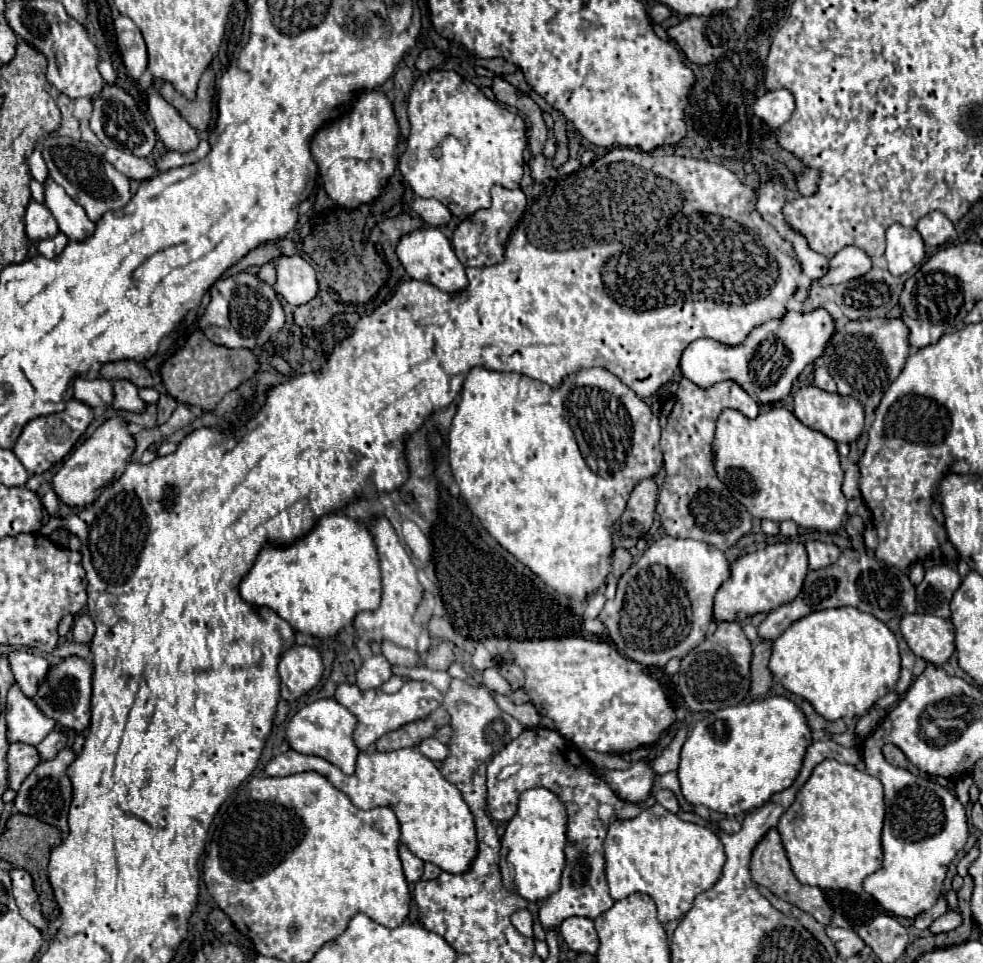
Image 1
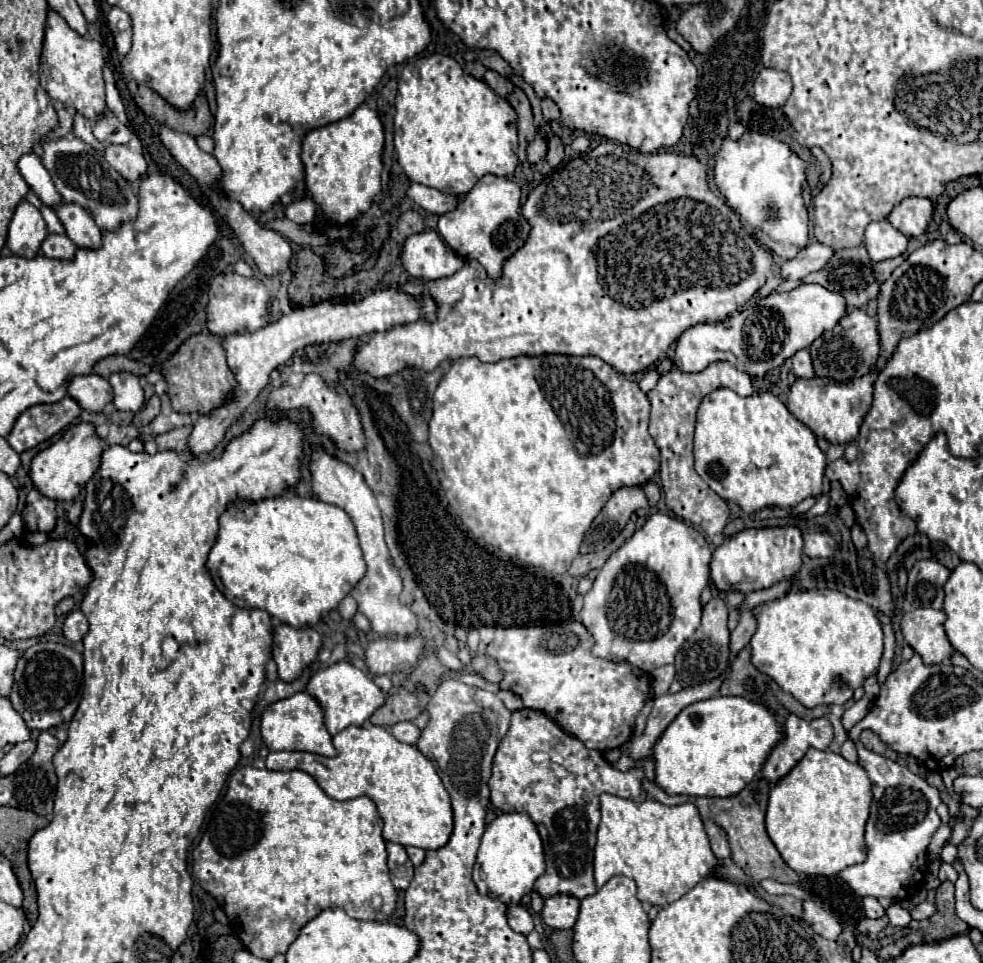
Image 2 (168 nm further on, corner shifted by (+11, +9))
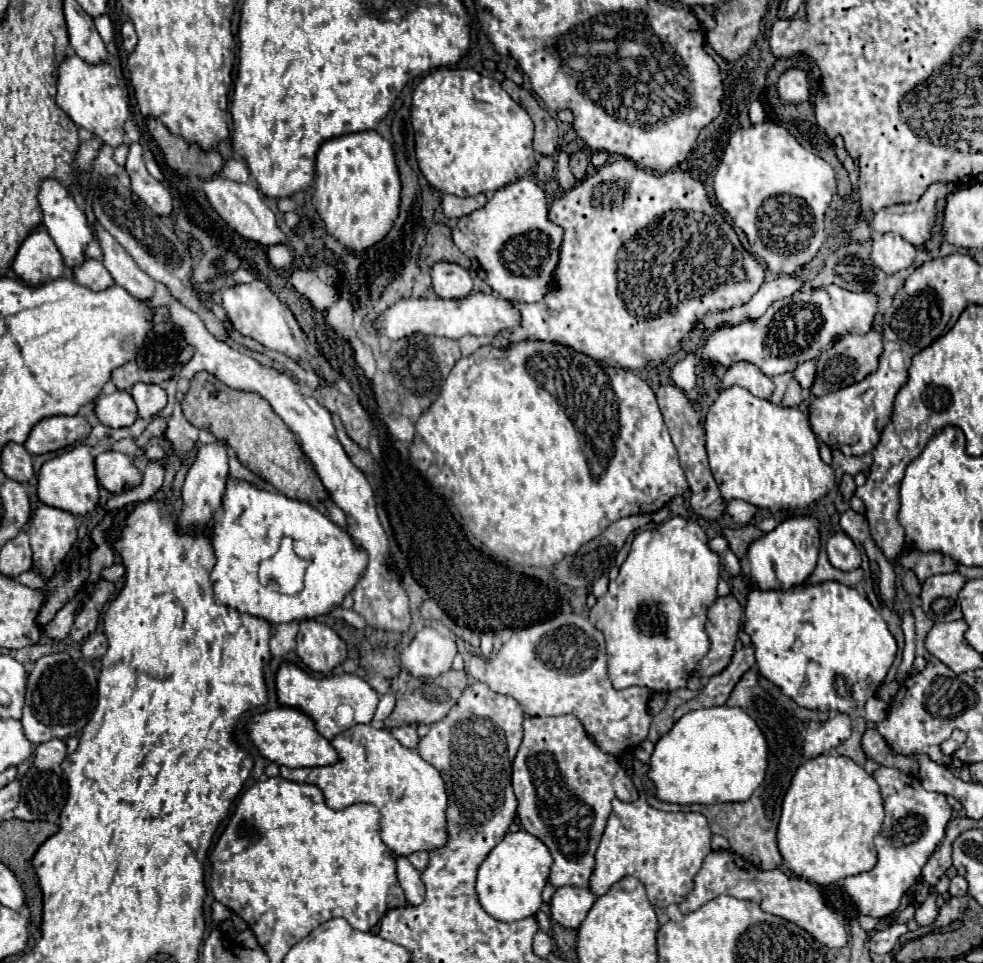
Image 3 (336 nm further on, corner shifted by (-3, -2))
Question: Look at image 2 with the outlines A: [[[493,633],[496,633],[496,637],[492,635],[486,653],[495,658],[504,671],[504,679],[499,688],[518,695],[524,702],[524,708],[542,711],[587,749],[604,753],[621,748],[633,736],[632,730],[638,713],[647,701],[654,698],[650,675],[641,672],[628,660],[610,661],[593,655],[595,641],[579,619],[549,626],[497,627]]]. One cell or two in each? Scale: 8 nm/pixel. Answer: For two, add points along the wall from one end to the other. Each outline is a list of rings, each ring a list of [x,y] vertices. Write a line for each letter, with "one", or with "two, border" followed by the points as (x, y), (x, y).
A: one

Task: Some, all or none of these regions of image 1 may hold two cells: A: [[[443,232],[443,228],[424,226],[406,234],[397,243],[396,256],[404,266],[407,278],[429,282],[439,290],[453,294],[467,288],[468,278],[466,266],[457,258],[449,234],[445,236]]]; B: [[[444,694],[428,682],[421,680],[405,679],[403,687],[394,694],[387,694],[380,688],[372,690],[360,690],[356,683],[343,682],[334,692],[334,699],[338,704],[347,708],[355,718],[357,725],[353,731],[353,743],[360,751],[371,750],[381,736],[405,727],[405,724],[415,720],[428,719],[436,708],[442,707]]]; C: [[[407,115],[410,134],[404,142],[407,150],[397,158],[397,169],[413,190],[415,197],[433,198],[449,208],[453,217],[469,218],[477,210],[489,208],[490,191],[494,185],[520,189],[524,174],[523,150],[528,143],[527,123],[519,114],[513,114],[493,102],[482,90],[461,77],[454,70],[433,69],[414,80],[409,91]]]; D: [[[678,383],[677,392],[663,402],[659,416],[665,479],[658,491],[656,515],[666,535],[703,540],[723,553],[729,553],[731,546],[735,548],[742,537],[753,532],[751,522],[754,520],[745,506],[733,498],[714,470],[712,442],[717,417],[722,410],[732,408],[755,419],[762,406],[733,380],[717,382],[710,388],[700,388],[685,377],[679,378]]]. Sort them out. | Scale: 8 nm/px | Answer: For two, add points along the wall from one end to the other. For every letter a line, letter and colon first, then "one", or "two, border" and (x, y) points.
A: one
B: one
C: one
D: one

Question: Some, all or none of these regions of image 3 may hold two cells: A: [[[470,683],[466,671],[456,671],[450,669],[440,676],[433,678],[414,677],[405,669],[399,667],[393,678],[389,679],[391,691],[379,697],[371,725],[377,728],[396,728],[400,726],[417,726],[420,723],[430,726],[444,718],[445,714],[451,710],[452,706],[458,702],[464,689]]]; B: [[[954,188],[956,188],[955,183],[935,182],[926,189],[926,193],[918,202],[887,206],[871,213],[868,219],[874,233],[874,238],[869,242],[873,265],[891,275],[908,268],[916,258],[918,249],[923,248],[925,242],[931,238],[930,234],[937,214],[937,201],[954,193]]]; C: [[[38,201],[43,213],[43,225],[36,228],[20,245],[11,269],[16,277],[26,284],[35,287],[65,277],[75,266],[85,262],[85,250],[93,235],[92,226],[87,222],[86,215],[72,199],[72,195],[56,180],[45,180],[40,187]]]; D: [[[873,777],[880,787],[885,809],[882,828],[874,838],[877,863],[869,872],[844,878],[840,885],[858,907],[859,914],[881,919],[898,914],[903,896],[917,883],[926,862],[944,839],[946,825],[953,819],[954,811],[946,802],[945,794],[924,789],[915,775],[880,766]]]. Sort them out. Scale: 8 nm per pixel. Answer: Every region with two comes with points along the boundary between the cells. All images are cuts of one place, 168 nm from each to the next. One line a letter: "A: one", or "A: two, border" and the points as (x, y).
A: two, border (390, 691), (395, 701), (393, 708), (382, 723), (384, 727)
B: two, border (874, 236), (886, 232), (897, 233), (918, 248)
C: two, border (43, 225), (56, 248), (68, 271)
D: one

